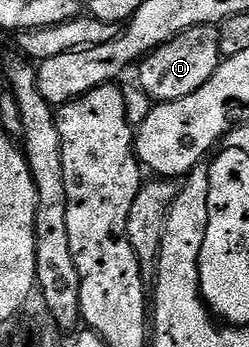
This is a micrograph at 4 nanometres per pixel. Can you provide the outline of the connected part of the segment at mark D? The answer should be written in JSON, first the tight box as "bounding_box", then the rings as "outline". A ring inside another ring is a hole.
{"bounding_box":[138,24,222,104],"outline":[[[210,24],[178,34],[178,38],[166,42],[139,61],[138,87],[151,101],[162,104],[186,98],[186,94],[194,94],[194,90],[206,86],[206,82],[210,82],[210,78],[218,70],[222,59],[218,46],[219,37],[219,27]]]}

